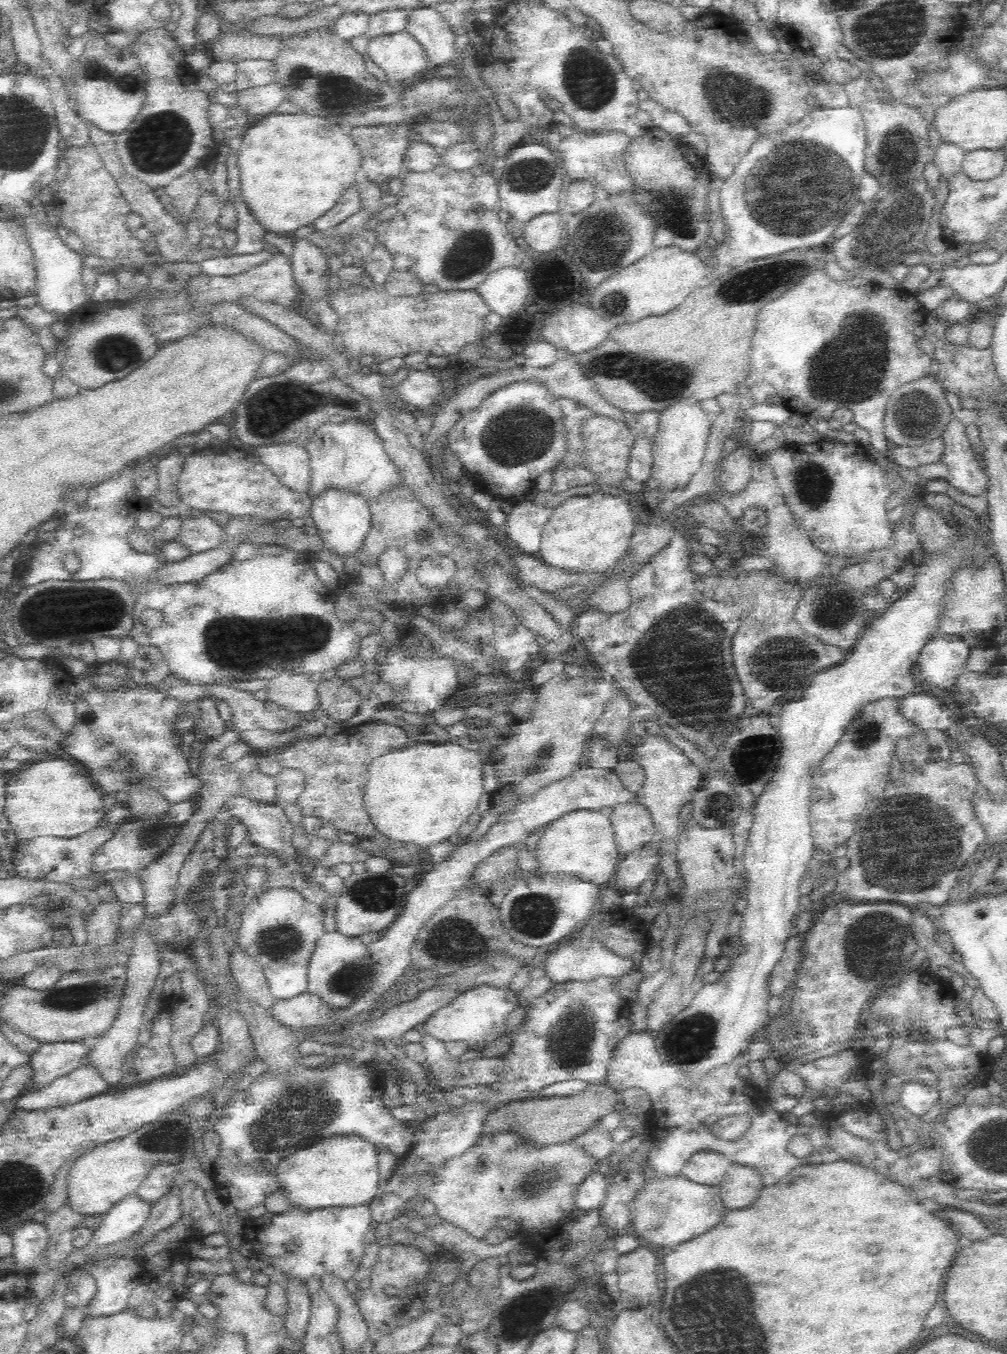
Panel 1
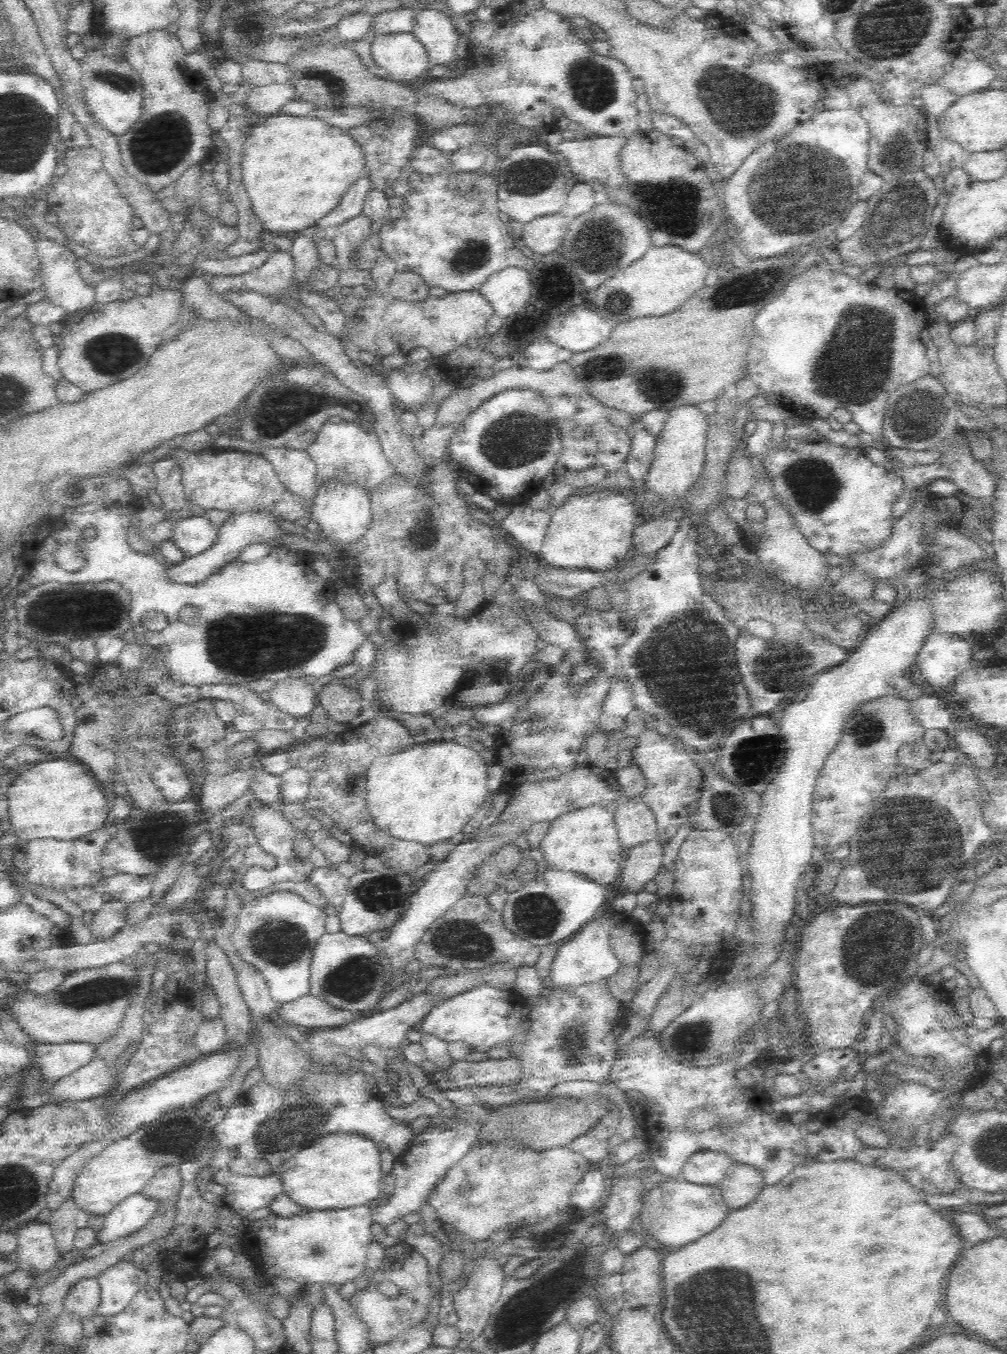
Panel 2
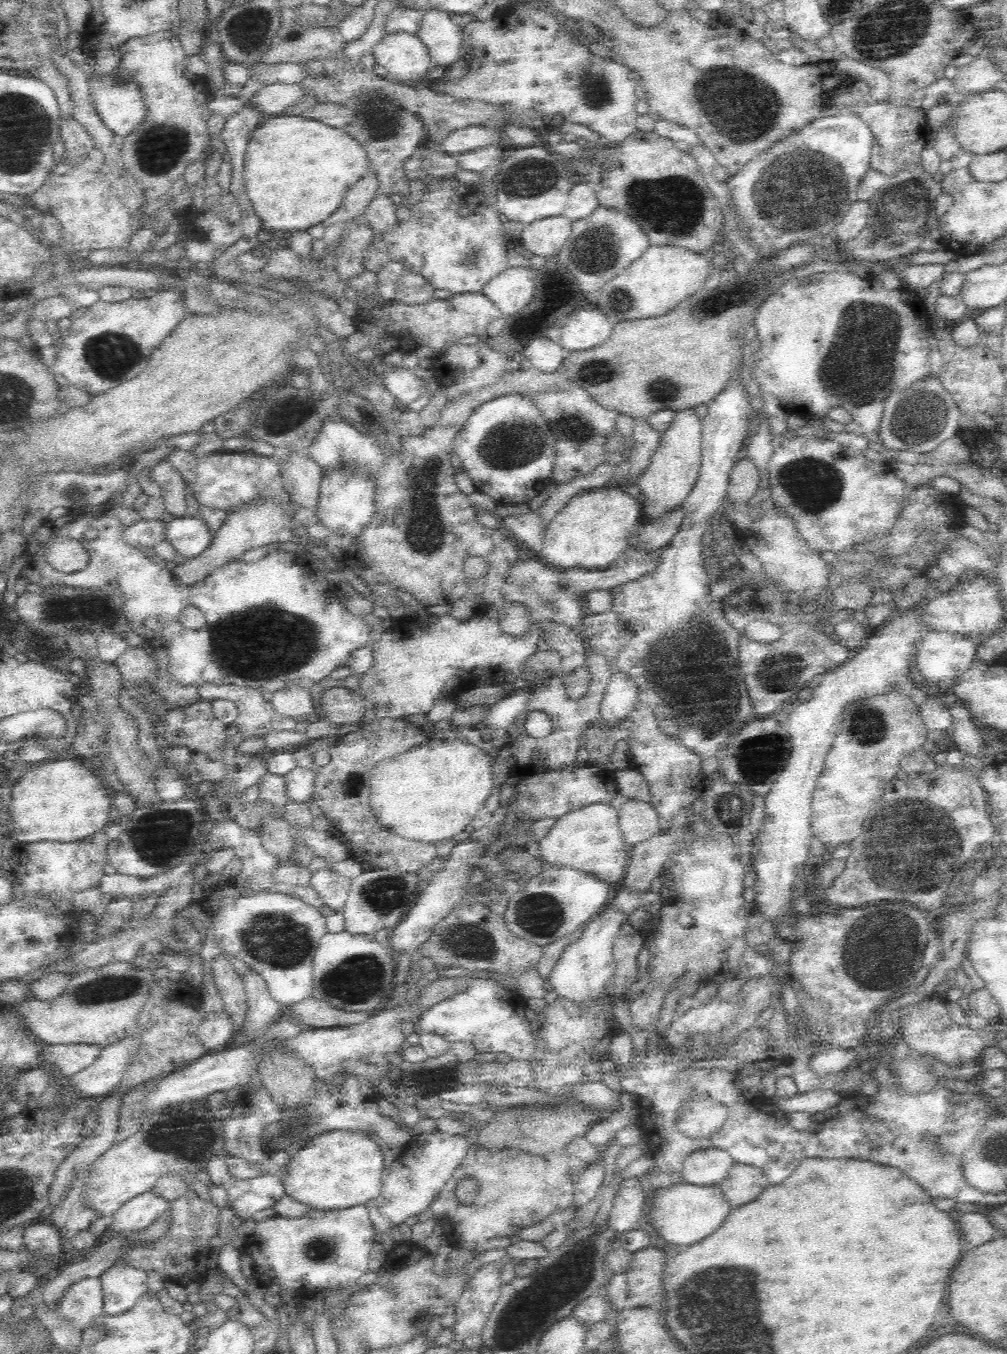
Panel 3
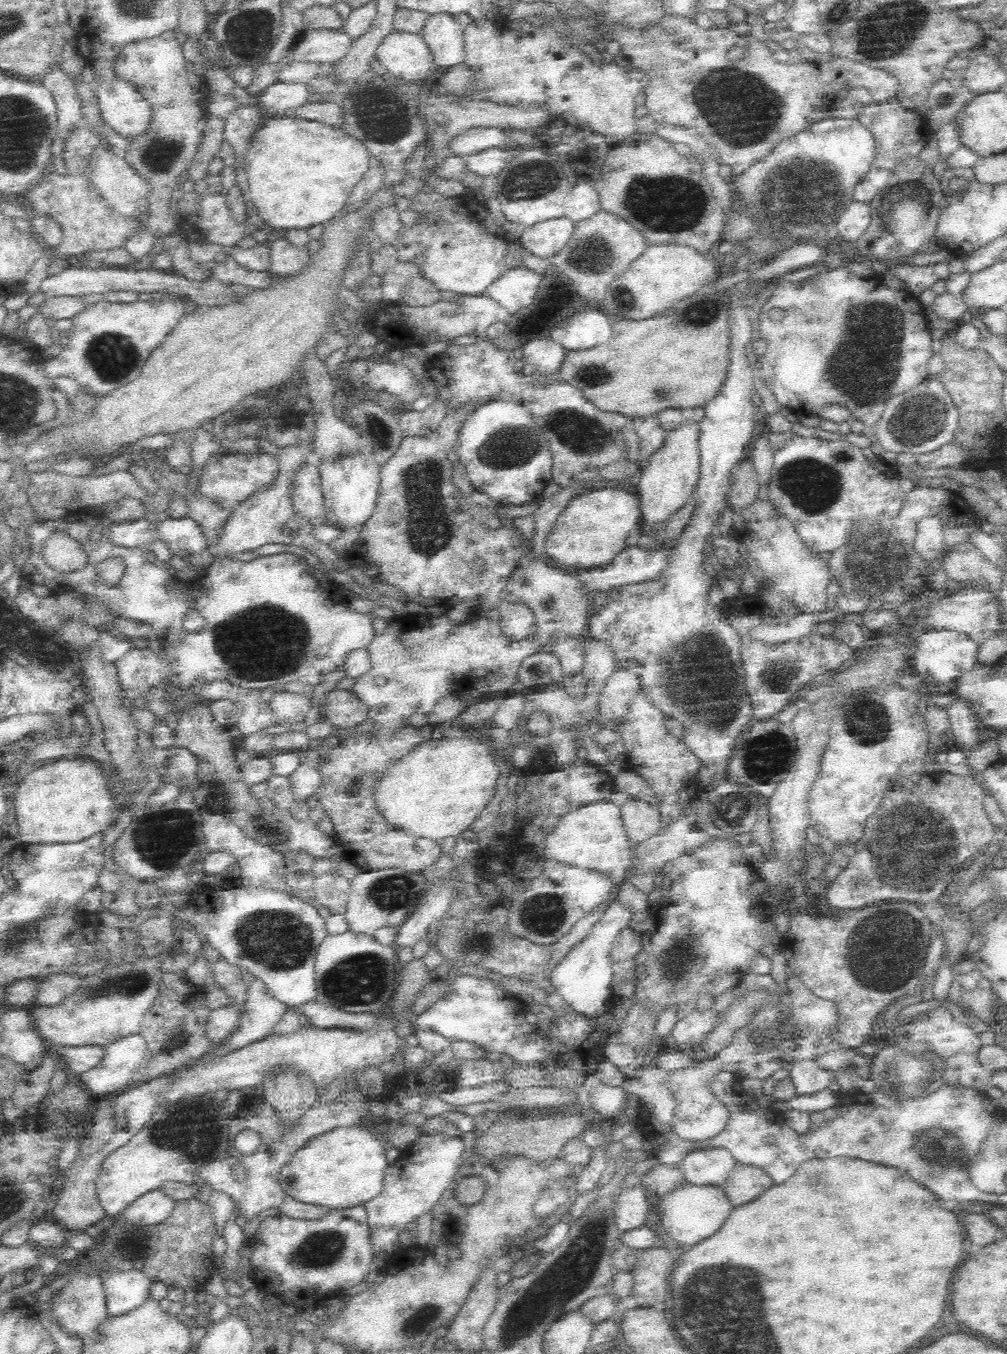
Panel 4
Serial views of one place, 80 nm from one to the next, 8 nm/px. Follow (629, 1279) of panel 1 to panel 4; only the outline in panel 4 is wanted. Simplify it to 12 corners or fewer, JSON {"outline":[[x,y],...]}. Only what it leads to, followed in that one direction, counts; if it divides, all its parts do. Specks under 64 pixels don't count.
{"outline":[[648,1248],[630,1274],[638,1306],[670,1300],[674,1256]]}

